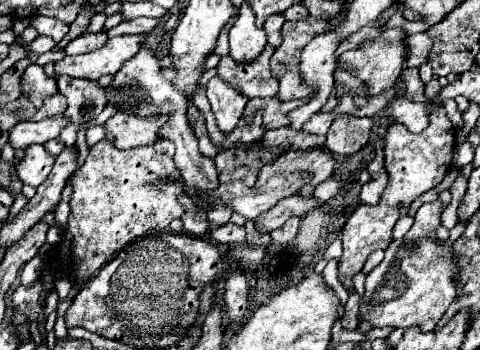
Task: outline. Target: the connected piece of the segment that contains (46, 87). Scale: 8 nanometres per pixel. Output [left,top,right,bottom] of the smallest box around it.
[21,65,57,109]

